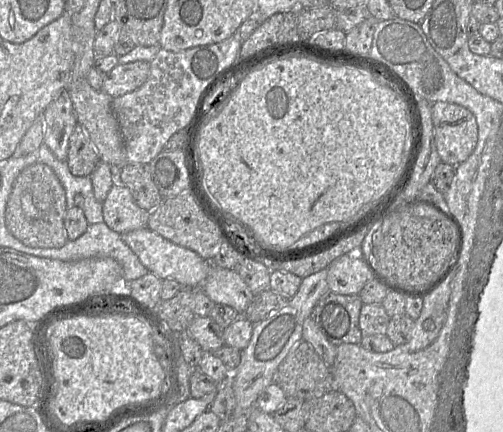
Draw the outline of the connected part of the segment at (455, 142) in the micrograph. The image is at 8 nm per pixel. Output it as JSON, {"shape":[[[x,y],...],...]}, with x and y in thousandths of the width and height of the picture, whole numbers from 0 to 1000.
{"shape":[[[895,236],[861,238],[857,269],[877,375],[899,384],[922,375],[950,326],[944,269],[924,248]]]}

